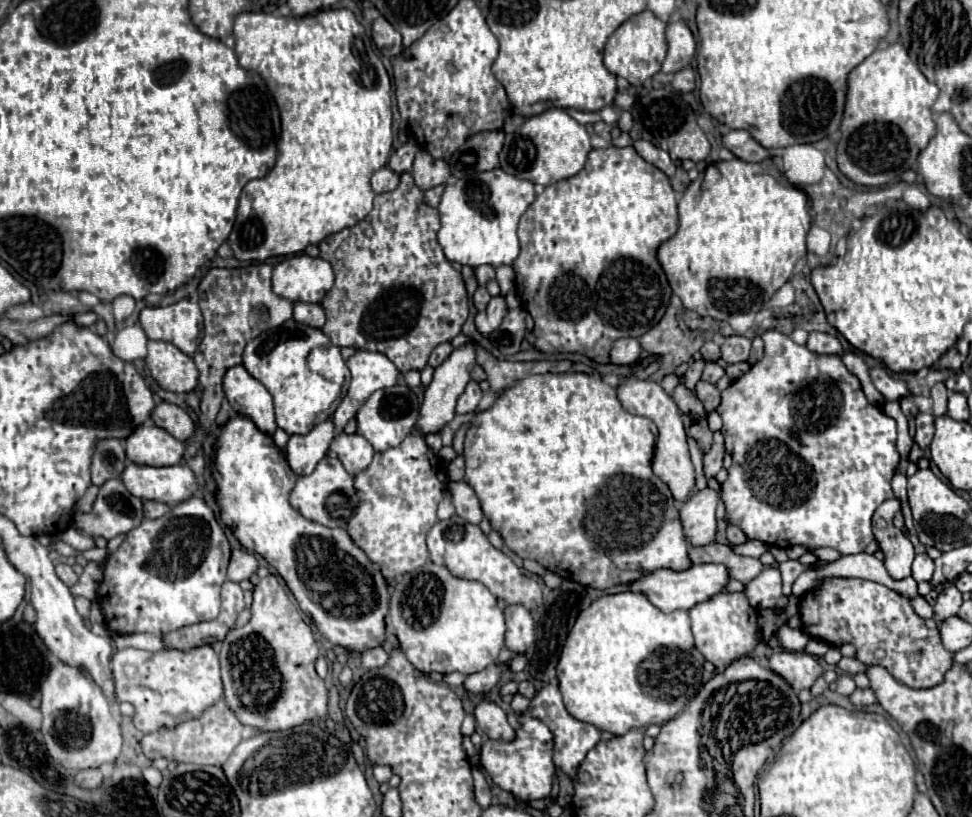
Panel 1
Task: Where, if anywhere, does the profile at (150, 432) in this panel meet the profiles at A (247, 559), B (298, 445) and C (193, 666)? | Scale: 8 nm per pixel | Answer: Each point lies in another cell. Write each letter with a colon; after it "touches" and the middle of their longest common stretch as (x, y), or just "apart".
A: apart
B: apart
C: apart

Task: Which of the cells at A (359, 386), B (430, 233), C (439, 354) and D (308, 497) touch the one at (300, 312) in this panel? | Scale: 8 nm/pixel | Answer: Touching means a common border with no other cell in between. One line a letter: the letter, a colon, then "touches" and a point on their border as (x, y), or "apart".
A: apart
B: touches (324, 314)
C: apart
D: apart

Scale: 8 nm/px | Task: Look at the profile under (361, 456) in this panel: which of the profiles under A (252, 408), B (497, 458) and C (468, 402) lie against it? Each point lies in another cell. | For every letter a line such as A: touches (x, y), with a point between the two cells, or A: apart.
A: apart
B: apart
C: apart

